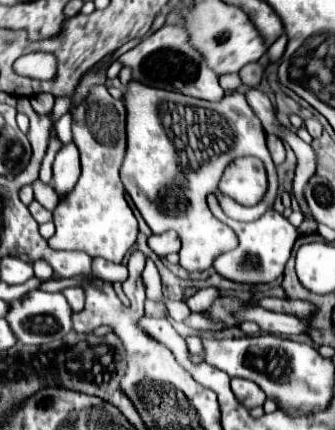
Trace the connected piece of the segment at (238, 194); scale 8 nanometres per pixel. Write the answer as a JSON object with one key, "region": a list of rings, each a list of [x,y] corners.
{"region":[[[256,157],[234,159],[220,179],[220,191],[242,205],[256,205],[266,193],[266,171],[262,161]]]}

